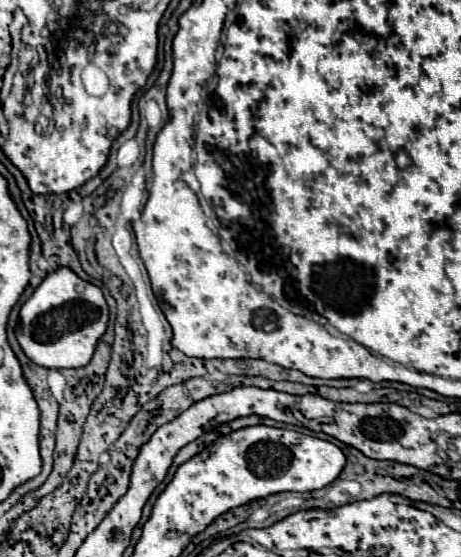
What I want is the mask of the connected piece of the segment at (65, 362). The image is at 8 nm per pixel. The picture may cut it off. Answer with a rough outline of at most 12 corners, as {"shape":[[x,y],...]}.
{"shape":[[62,266],[22,304],[32,362],[92,360],[108,328],[102,290]]}

